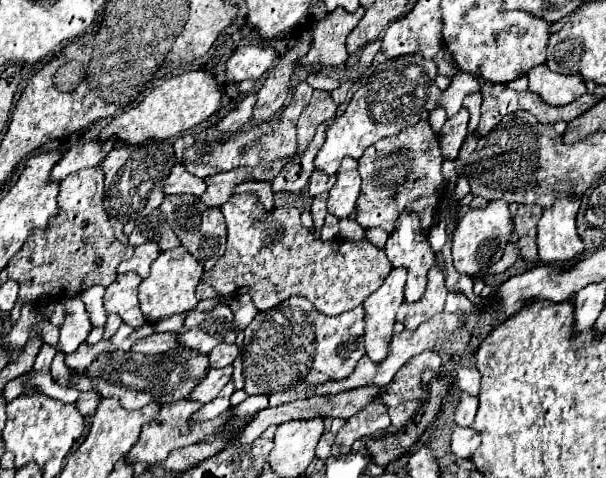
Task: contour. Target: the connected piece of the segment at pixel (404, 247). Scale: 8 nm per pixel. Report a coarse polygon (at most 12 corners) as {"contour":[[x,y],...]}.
{"contour":[[403,212],[385,254],[407,270],[405,302],[417,302],[435,254],[419,216]]}

